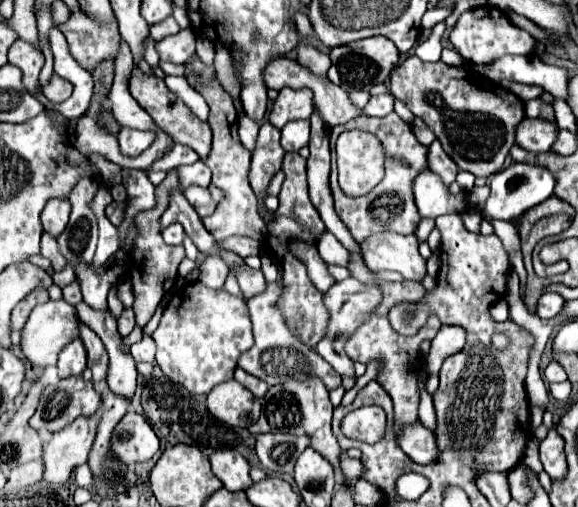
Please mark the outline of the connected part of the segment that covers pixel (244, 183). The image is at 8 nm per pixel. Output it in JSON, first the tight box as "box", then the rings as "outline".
{"box":[189,77,268,241],"outline":[[[189,77],[189,83],[199,89],[199,93],[205,97],[211,113],[209,113],[209,125],[213,131],[213,147],[209,157],[203,161],[211,173],[213,173],[213,185],[223,189],[225,199],[217,205],[217,211],[211,217],[203,219],[205,229],[217,237],[217,239],[227,239],[231,235],[247,235],[253,239],[263,241],[268,234],[267,225],[255,209],[255,195],[251,193],[249,187],[249,163],[251,155],[249,151],[241,145],[239,135],[237,135],[237,113],[233,107],[231,95],[221,87],[221,83],[207,83],[207,85],[197,85],[193,77]]]}

